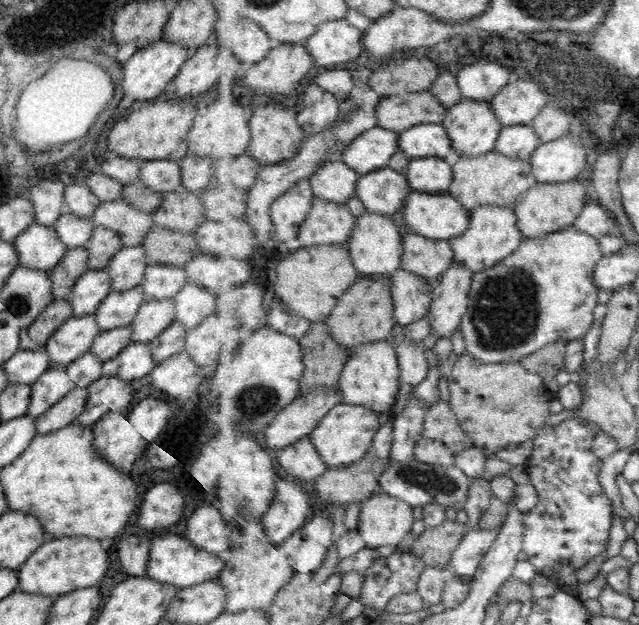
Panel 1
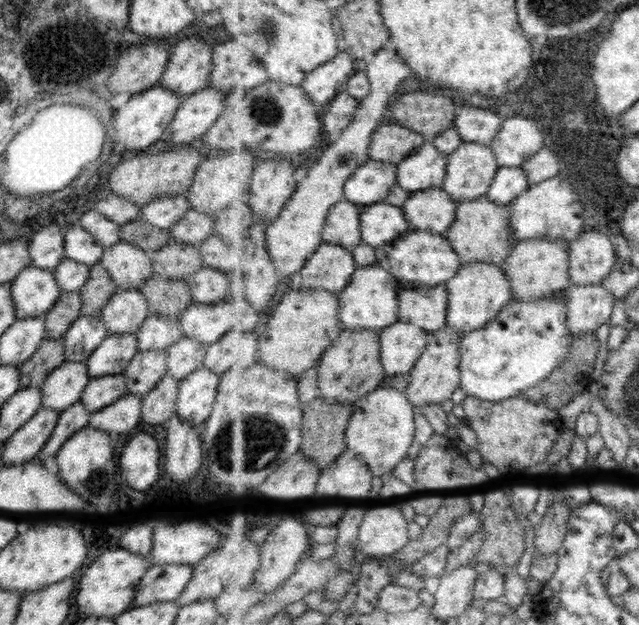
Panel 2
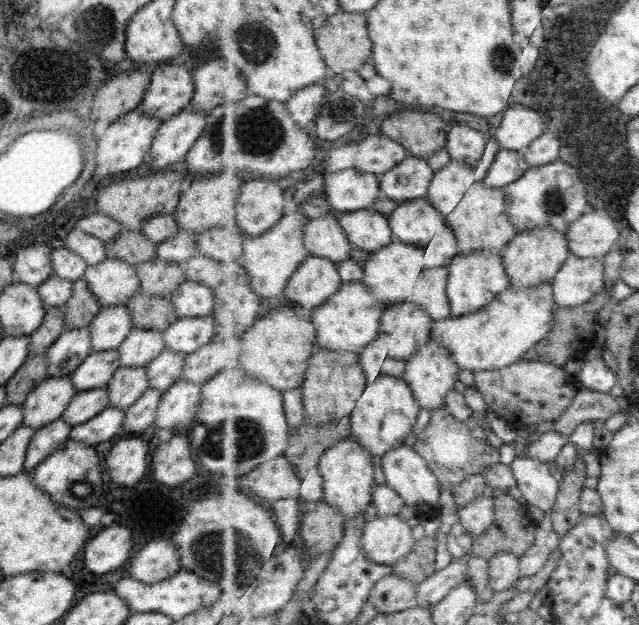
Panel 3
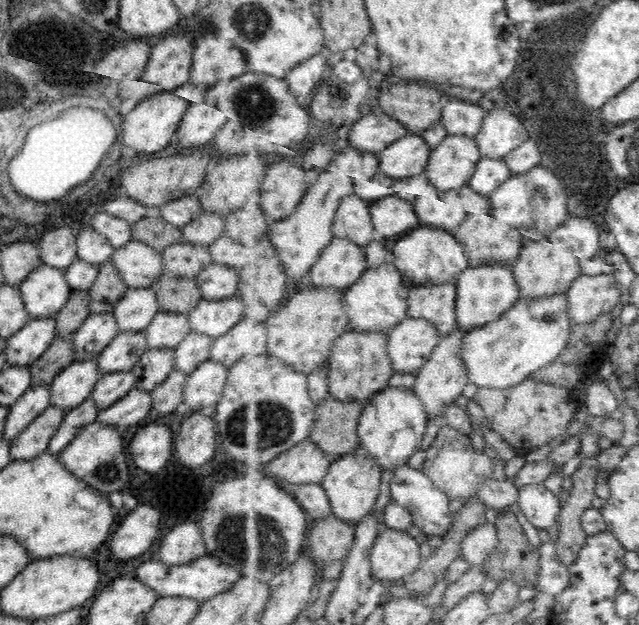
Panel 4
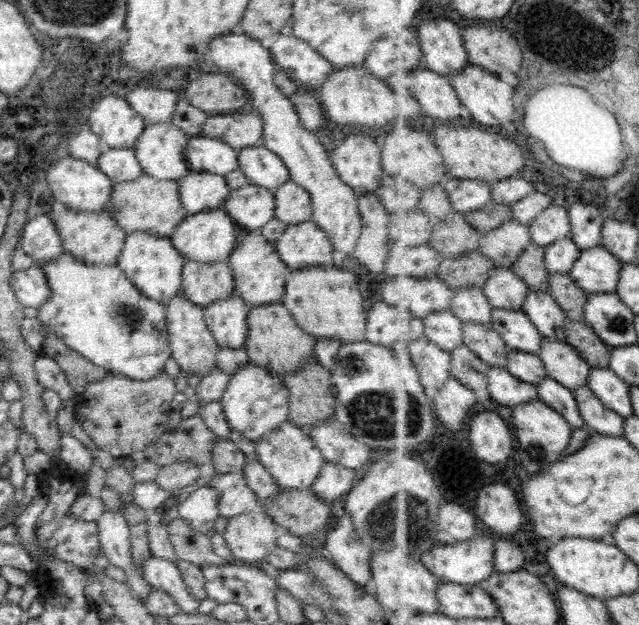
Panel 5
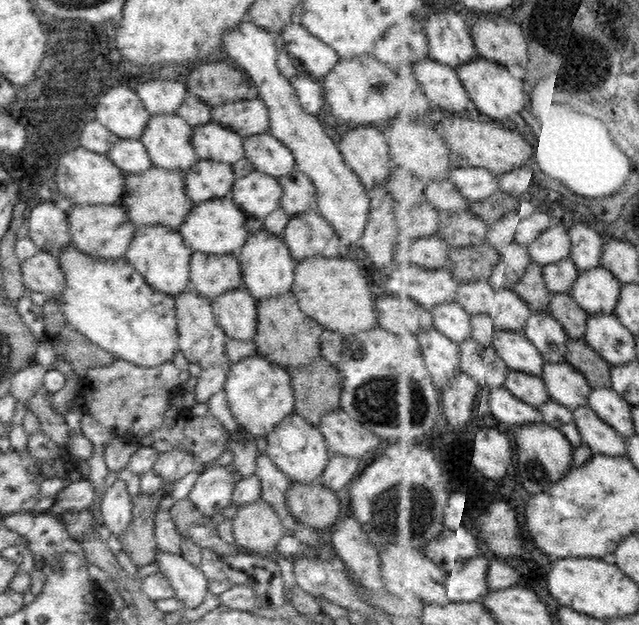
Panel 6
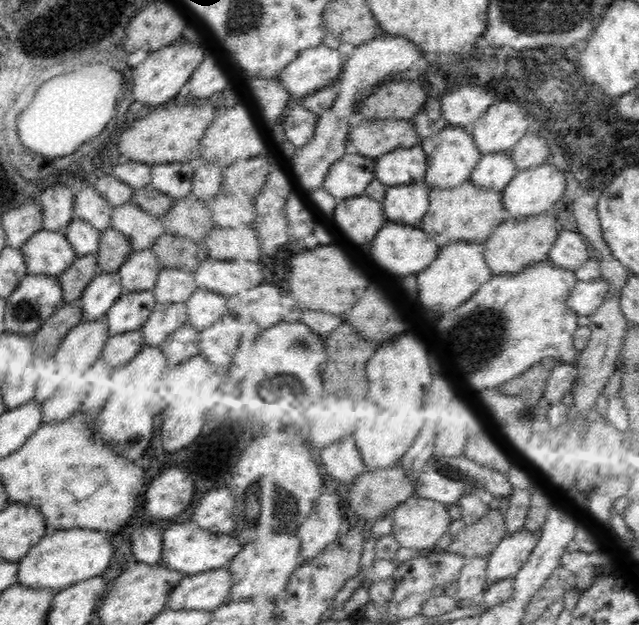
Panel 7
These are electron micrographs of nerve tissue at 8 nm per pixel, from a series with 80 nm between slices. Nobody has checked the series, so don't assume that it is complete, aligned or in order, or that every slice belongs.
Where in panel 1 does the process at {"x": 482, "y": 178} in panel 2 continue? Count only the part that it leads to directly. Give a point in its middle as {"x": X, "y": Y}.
{"x": 474, "y": 127}

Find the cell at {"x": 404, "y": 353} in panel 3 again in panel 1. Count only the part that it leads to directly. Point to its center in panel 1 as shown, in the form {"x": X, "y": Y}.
{"x": 413, "y": 295}

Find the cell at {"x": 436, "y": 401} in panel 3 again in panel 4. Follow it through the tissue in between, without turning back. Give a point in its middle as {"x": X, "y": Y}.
{"x": 440, "y": 383}

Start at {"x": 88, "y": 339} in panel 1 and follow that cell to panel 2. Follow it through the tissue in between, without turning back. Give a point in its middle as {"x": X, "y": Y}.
{"x": 63, "y": 387}

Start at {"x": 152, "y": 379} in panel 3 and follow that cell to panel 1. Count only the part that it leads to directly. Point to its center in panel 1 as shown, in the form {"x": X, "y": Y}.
{"x": 192, "y": 304}

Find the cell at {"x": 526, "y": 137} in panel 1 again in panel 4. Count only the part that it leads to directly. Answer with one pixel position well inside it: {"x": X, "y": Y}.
{"x": 492, "y": 173}

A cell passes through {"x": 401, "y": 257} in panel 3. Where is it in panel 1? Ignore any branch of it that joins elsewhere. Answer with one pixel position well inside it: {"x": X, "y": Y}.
{"x": 434, "y": 215}

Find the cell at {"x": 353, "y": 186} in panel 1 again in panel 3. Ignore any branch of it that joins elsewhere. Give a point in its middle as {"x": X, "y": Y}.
{"x": 325, "y": 237}

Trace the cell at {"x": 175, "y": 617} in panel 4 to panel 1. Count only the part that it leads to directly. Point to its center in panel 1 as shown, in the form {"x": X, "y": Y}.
{"x": 199, "y": 604}

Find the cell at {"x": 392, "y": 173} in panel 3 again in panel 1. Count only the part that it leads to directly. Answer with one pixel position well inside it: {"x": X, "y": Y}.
{"x": 430, "y": 141}

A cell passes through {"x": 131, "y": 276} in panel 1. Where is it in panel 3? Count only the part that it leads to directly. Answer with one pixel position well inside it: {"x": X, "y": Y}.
{"x": 110, "y": 327}

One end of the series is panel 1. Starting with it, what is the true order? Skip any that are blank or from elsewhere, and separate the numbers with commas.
1, 7, 5, 6, 2, 4, 3

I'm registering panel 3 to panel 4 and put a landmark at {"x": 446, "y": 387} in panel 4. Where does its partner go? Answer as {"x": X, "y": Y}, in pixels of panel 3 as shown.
{"x": 441, "y": 367}

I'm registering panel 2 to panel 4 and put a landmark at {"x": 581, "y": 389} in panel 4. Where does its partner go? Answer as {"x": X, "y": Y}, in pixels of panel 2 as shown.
{"x": 567, "y": 411}

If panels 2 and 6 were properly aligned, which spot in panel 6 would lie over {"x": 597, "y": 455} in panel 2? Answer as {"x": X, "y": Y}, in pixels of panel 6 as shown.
{"x": 45, "y": 411}

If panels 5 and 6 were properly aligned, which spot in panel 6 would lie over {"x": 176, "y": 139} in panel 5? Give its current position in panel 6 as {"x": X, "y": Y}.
{"x": 180, "y": 124}

